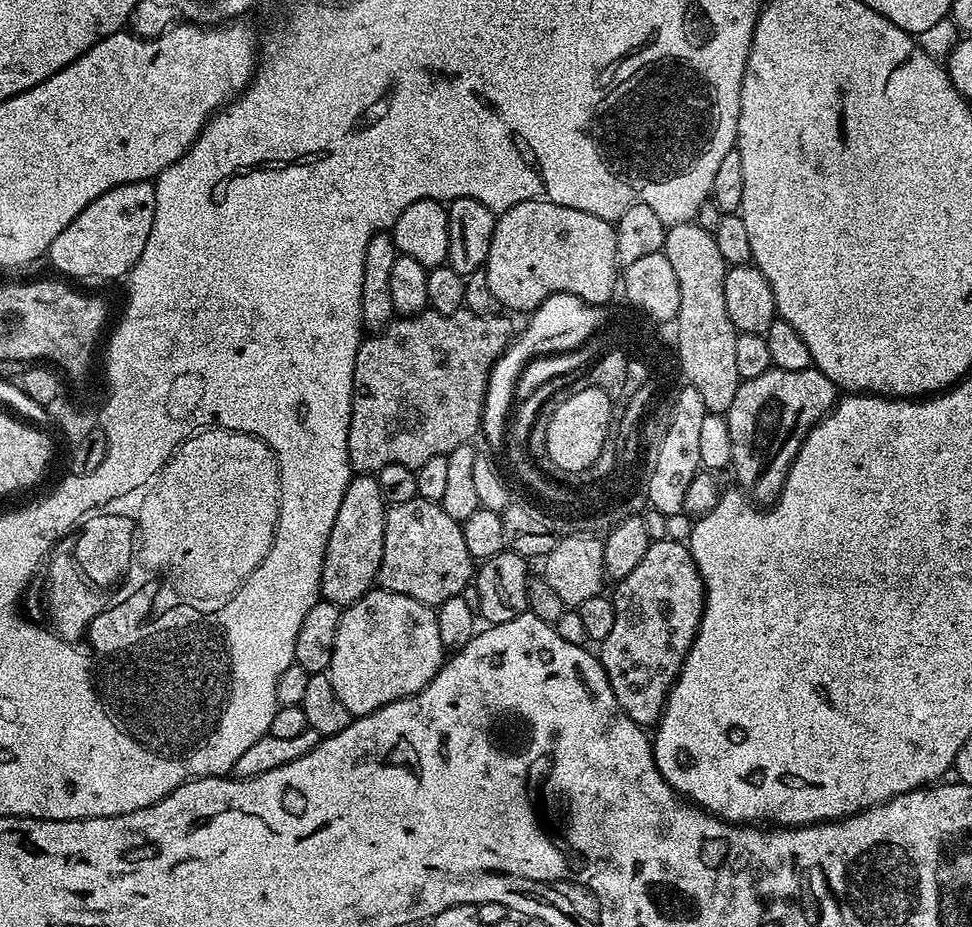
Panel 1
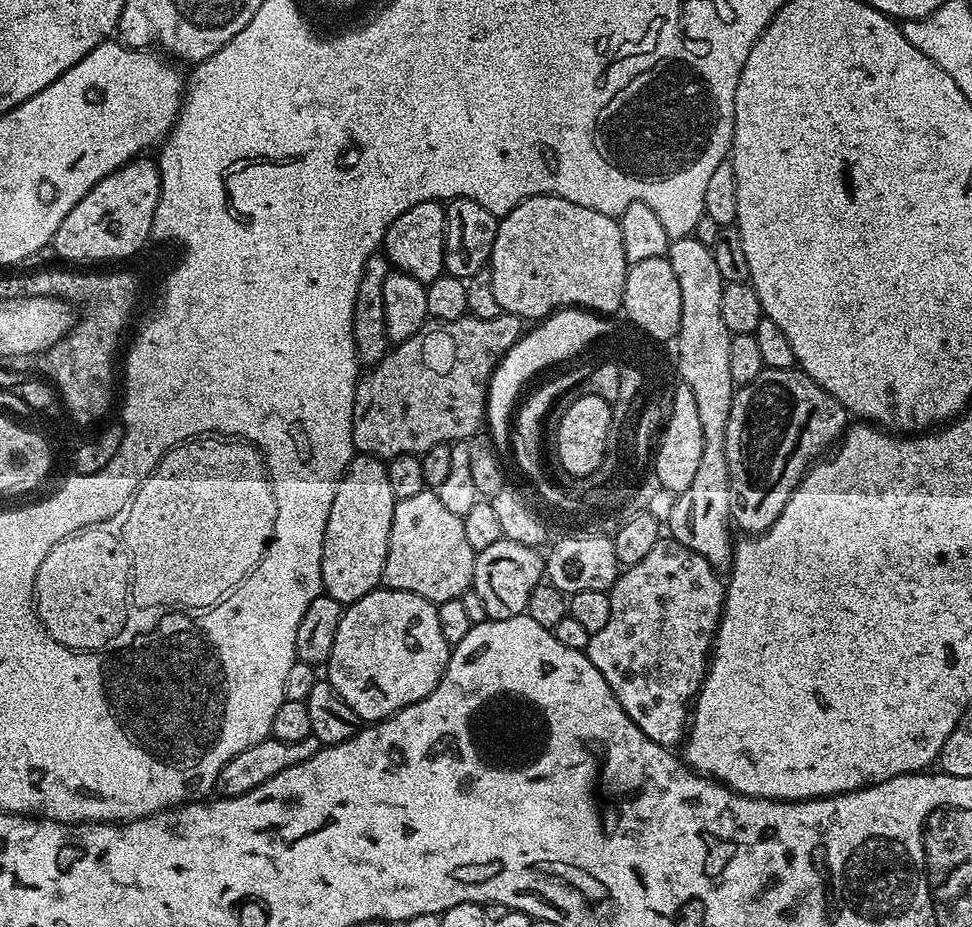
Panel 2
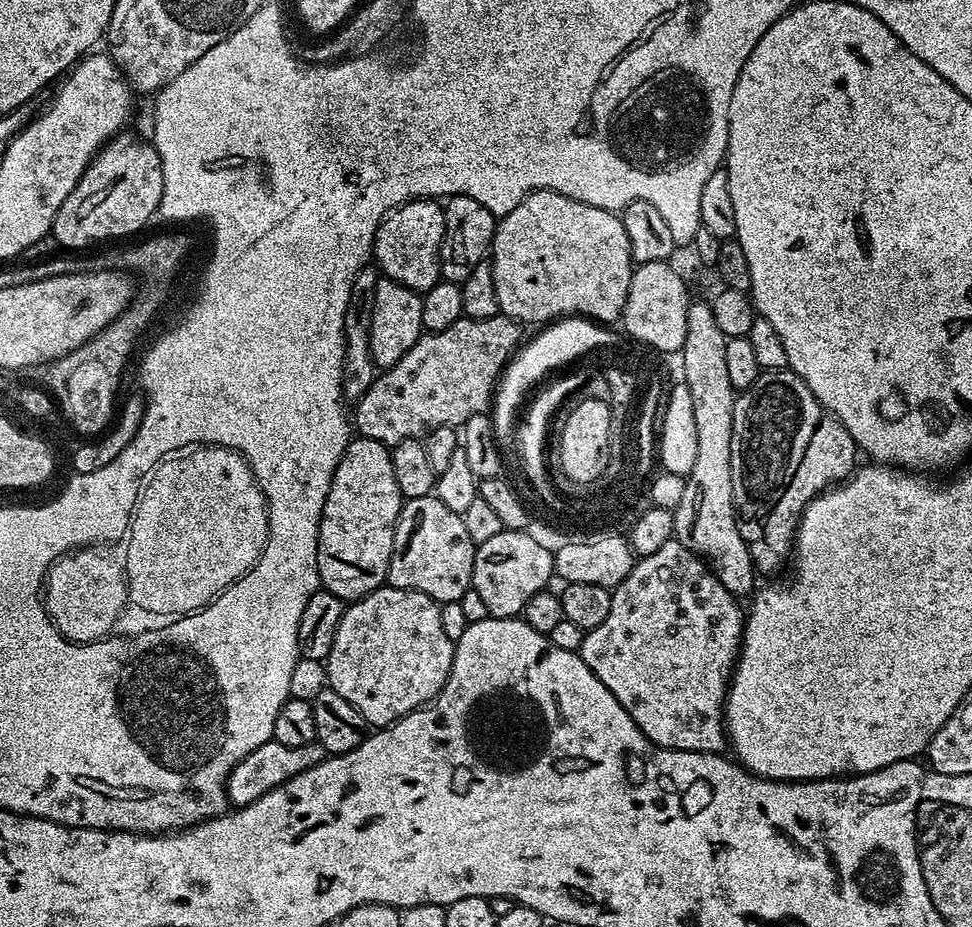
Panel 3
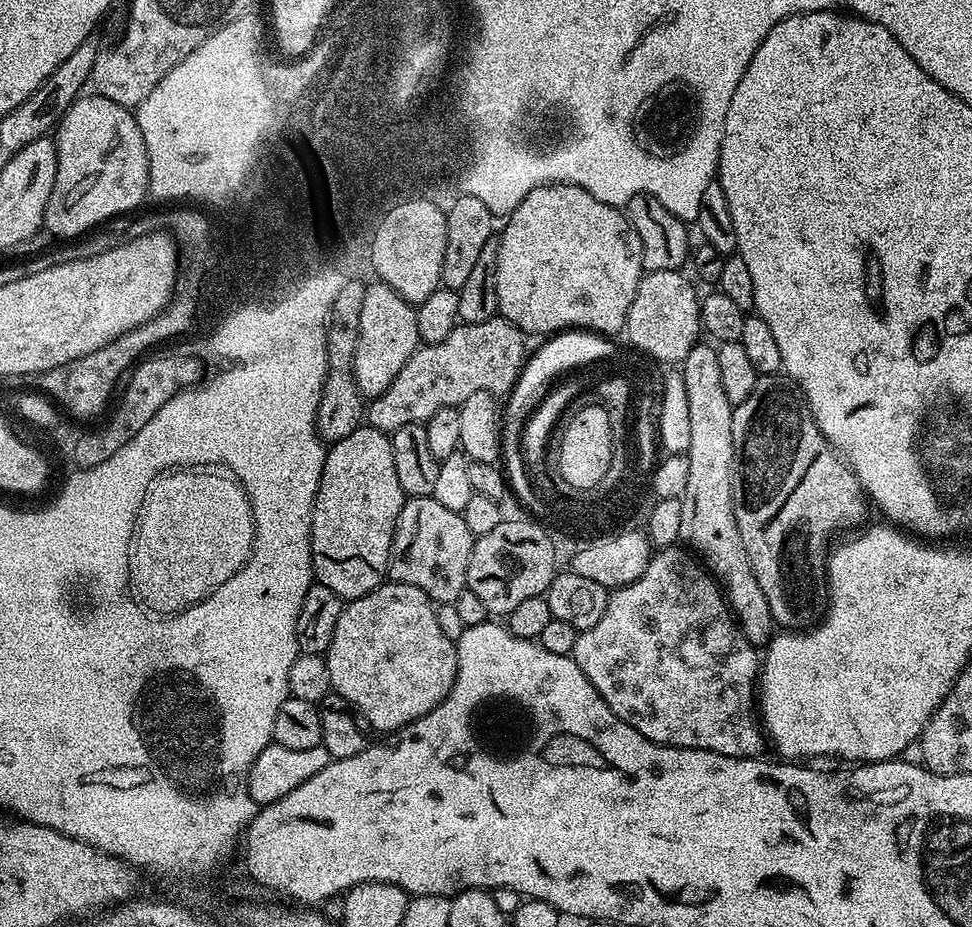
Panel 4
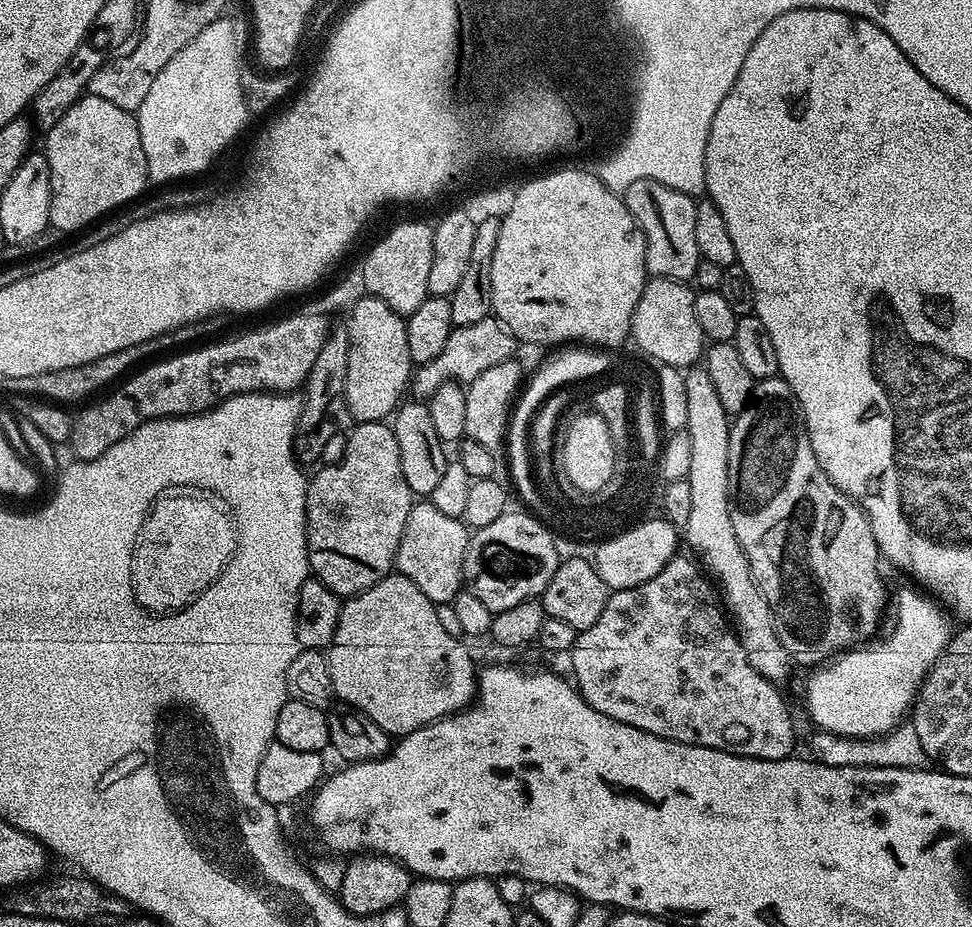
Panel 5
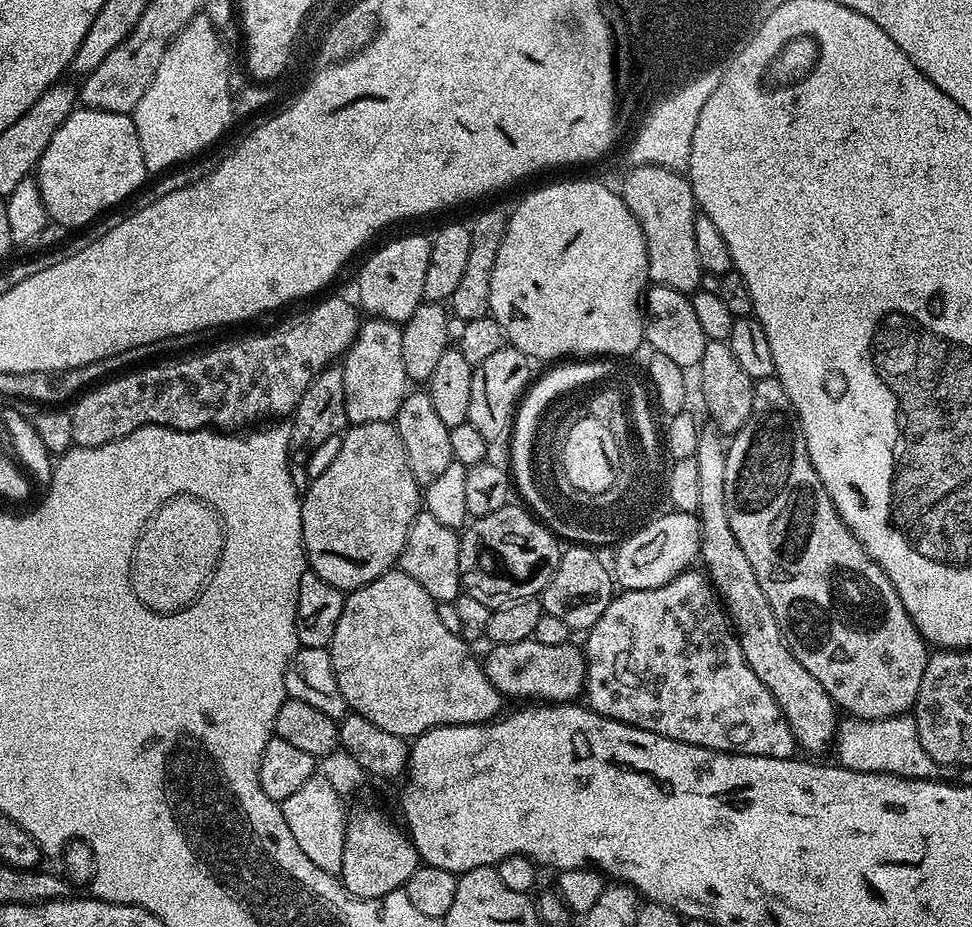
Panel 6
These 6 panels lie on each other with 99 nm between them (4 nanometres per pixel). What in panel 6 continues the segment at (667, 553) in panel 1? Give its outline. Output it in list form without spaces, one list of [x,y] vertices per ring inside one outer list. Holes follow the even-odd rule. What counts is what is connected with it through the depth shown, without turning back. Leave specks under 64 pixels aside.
[[[689,570],[683,572],[682,574],[675,576],[670,582],[666,582],[666,586],[658,586],[654,590],[634,590],[633,592],[624,590],[619,594],[613,595],[610,606],[606,606],[606,611],[602,614],[602,618],[598,618],[598,622],[594,622],[594,626],[587,629],[586,636],[588,636],[588,641],[586,641],[585,644],[582,644],[584,661],[588,663],[586,666],[586,674],[588,676],[584,680],[584,686],[586,689],[586,704],[592,711],[602,714],[603,716],[608,716],[612,720],[621,720],[623,724],[633,724],[636,728],[650,730],[654,734],[662,734],[666,738],[674,738],[678,742],[686,742],[687,744],[693,744],[694,746],[702,746],[703,748],[714,750],[715,752],[736,752],[739,756],[765,756],[766,758],[786,758],[787,760],[791,760],[797,755],[798,749],[796,747],[796,739],[790,730],[790,726],[786,722],[786,718],[782,714],[782,710],[778,706],[778,702],[774,698],[774,694],[770,694],[770,690],[766,690],[766,686],[762,686],[761,680],[758,679],[758,674],[754,674],[754,670],[750,670],[750,666],[742,654],[742,646],[740,645],[739,639],[735,631],[730,627],[730,621],[720,603],[720,597],[717,596],[716,589],[713,588],[711,580],[708,579],[703,571]]]

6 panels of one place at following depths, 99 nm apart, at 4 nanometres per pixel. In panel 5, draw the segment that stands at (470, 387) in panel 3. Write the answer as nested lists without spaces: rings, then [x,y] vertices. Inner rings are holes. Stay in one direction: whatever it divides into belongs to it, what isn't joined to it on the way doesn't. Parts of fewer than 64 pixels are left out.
[[[495,315],[487,316],[482,322],[474,322],[474,326],[462,326],[461,328],[453,327],[450,338],[446,338],[446,346],[442,346],[442,354],[438,354],[438,358],[434,358],[430,362],[419,365],[413,371],[410,381],[410,392],[413,397],[427,398],[432,396],[438,386],[449,382],[470,382],[474,378],[478,378],[478,374],[482,374],[482,370],[490,370],[492,366],[498,366],[498,362],[506,362],[513,359],[517,355],[516,347],[518,341]]]

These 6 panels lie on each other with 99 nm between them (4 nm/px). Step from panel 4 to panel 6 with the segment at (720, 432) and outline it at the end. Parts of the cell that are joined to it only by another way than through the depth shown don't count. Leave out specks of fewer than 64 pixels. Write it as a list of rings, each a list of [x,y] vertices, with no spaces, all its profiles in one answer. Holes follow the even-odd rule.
[[[705,427],[701,431],[695,454],[698,462],[698,475],[700,475],[700,500],[698,502],[700,518],[699,559],[702,564],[704,560],[703,571],[711,580],[717,596],[720,597],[720,603],[739,639],[742,654],[746,658],[750,670],[754,670],[754,674],[758,674],[762,686],[766,686],[766,690],[770,690],[770,694],[774,694],[774,698],[794,734],[797,749],[804,751],[805,748],[808,752],[824,752],[826,750],[828,752],[830,745],[836,738],[838,709],[826,694],[826,690],[822,690],[822,682],[818,682],[818,678],[814,678],[814,674],[810,674],[806,670],[806,666],[802,666],[802,662],[798,662],[798,658],[794,658],[794,654],[789,650],[788,644],[780,634],[780,627],[774,618],[774,610],[770,610],[770,602],[766,602],[766,594],[762,594],[762,586],[758,586],[758,578],[754,578],[754,566],[750,566],[745,552],[742,551],[742,546],[738,546],[738,538],[734,538],[734,530],[730,530],[730,520],[726,518],[726,458],[728,453],[725,441],[720,440],[723,440],[721,433],[717,432],[715,427]]]

